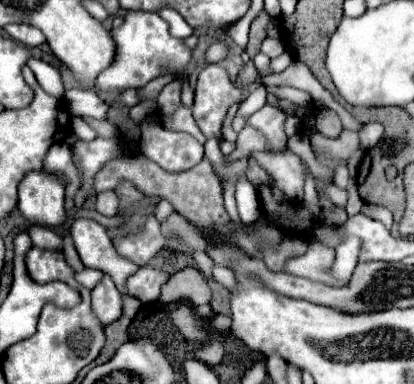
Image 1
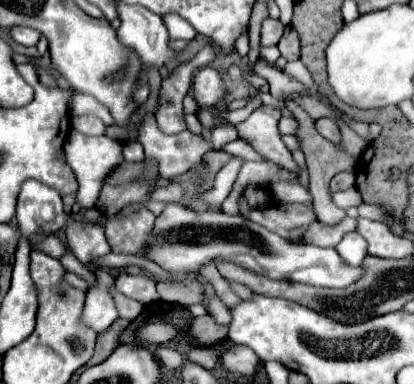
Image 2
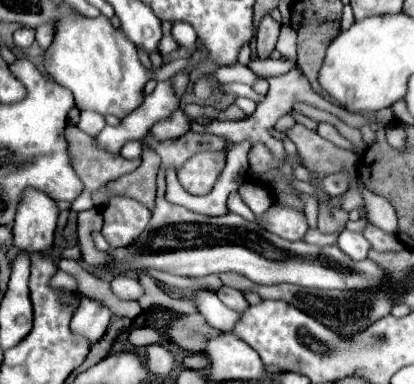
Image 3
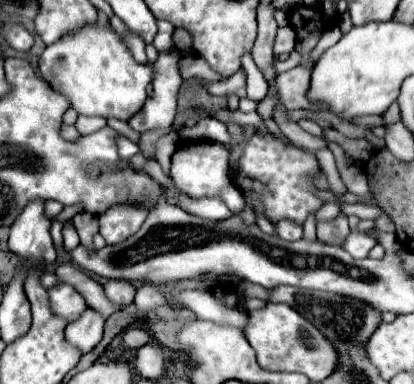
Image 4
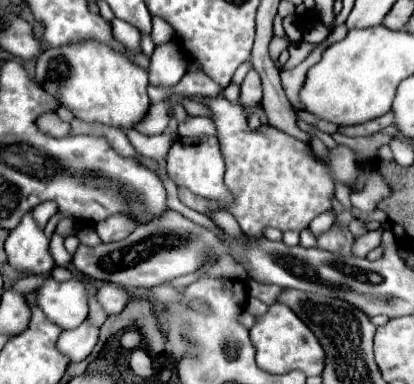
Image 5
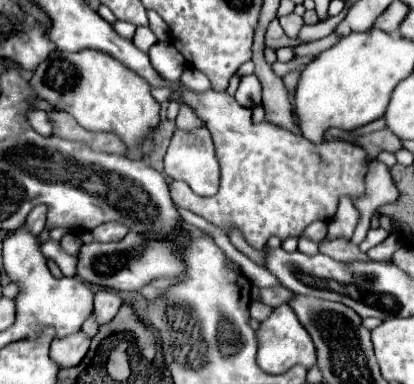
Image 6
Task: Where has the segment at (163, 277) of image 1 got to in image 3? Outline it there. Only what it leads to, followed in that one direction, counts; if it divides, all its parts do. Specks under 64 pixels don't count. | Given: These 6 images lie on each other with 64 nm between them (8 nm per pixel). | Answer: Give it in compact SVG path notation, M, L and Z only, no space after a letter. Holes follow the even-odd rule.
M116 276L110 288L120 300L138 300L142 296L142 286L134 276Z

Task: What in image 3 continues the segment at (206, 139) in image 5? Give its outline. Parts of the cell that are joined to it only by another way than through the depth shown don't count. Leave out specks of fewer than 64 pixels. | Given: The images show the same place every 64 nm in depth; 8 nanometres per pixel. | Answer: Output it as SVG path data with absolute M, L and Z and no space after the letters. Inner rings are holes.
M198 152L184 166L178 168L178 180L190 194L202 196L212 192L226 162L226 152ZM230 192L230 196L228 196L228 210L230 210L230 212L234 212L234 214L244 216L246 220L256 220L256 218L254 218L254 214L252 214L252 210L244 204L244 200L240 198L240 194L238 194L238 192Z

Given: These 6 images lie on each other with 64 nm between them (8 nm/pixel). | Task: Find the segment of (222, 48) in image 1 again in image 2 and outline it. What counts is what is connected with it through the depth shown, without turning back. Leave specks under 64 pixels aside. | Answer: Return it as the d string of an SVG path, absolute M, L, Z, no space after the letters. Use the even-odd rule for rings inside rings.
M206 46L190 62L180 64L166 80L162 80L162 104L156 112L156 122L164 134L180 134L186 130L182 100L190 90L192 72L196 66L206 66L216 54L218 50L214 46Z

